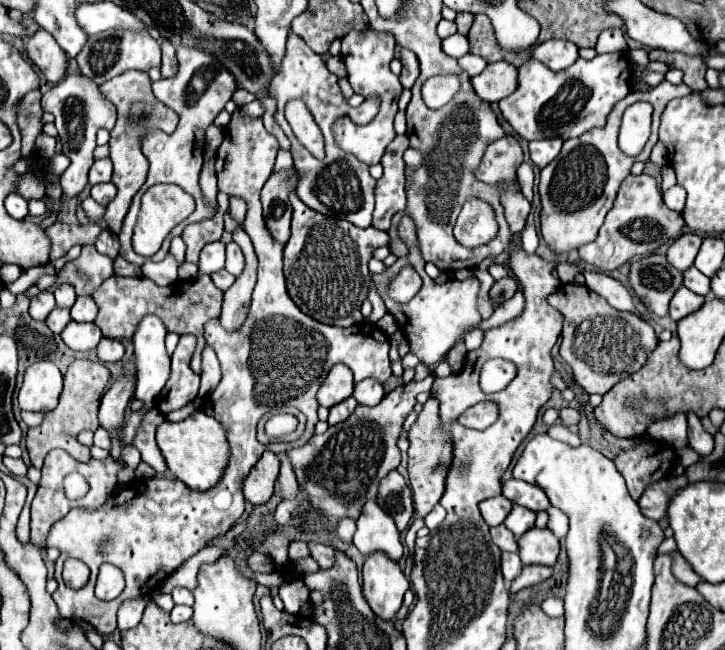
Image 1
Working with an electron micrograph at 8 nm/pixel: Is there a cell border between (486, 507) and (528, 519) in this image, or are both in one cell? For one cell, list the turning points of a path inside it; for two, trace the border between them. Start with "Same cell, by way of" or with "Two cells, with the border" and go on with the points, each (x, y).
Two cells, with the border (503, 524), (503, 521), (505, 521), (507, 515), (509, 515), (509, 513), (511, 512), (511, 509), (513, 508), (514, 504)

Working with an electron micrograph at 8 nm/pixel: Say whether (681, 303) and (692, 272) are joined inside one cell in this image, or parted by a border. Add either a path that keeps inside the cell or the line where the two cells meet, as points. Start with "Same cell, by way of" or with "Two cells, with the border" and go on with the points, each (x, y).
Two cells, with the border (683, 286), (693, 291), (693, 293), (698, 293), (699, 295), (707, 297)

